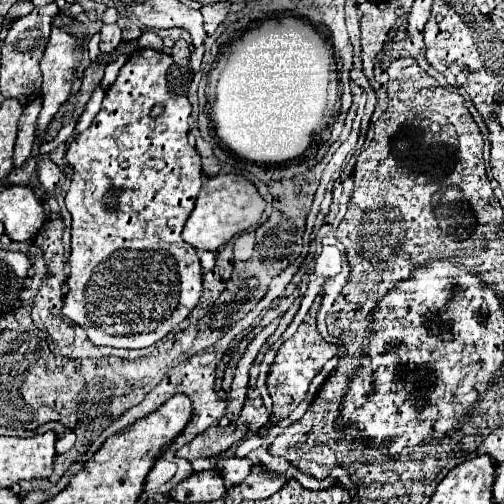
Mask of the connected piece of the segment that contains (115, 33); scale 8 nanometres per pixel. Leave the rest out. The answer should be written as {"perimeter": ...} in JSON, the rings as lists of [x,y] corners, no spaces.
{"perimeter":[[[117,23],[115,25],[103,25],[101,27],[101,43],[99,43],[101,53],[115,51],[119,43],[121,43],[121,27]]]}

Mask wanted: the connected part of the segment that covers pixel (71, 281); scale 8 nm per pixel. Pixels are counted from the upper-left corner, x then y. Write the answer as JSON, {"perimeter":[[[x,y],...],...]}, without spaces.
{"perimeter":[[[137,49],[131,59],[121,67],[121,73],[117,77],[117,81],[105,91],[105,99],[103,99],[103,109],[99,111],[99,115],[95,117],[93,125],[79,133],[67,147],[67,161],[73,167],[73,177],[71,177],[71,187],[65,195],[65,205],[73,217],[73,229],[71,229],[71,259],[69,259],[69,277],[67,277],[67,295],[65,295],[65,305],[63,305],[63,313],[67,319],[71,319],[73,323],[81,325],[89,339],[95,345],[109,345],[109,347],[121,347],[121,349],[143,349],[153,345],[153,341],[143,341],[139,345],[139,337],[149,337],[149,333],[153,333],[153,327],[149,331],[149,319],[157,319],[157,317],[179,317],[185,319],[187,317],[187,307],[185,305],[197,305],[201,291],[189,293],[193,289],[201,289],[201,265],[199,265],[199,257],[195,253],[195,249],[191,245],[187,245],[181,237],[183,225],[187,221],[187,217],[193,211],[197,193],[201,189],[201,157],[197,153],[195,147],[191,147],[187,143],[187,133],[189,133],[189,115],[191,115],[191,103],[187,97],[183,95],[173,95],[167,89],[167,69],[171,67],[173,59],[169,55],[163,55],[159,51],[153,49]]]}

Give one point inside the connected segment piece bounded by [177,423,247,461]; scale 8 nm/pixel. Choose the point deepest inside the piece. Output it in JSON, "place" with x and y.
{"place":[216,439]}

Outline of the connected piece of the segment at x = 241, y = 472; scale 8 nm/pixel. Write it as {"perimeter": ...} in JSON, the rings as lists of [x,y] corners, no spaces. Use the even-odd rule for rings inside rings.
{"perimeter":[[[231,457],[231,459],[221,459],[215,467],[219,471],[219,475],[235,485],[235,483],[241,483],[249,473],[251,473],[251,461],[249,459],[237,459],[237,457]]]}

